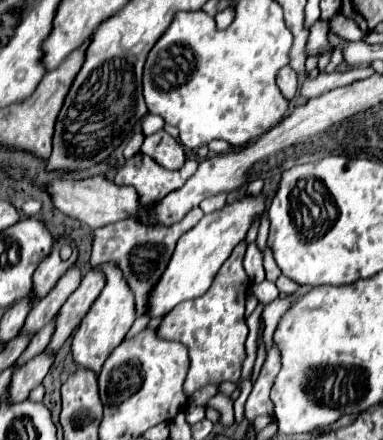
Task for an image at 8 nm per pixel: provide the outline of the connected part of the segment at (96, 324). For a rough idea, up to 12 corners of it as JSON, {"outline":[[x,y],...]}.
{"outline":[[116,265],[72,339],[78,367],[100,373],[132,327],[134,297]]}

